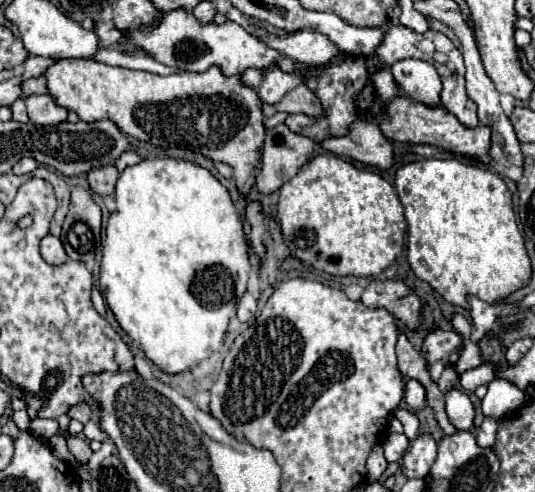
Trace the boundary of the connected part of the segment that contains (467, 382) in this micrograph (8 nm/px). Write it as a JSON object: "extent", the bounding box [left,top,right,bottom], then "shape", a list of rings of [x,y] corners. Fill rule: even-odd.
{"extent":[461,364,495,392],"shape":[[[481,364],[481,366],[477,366],[477,368],[473,368],[473,370],[467,370],[467,372],[461,374],[461,388],[473,392],[477,386],[489,384],[493,378],[495,378],[495,376],[493,376],[491,366]]]}

